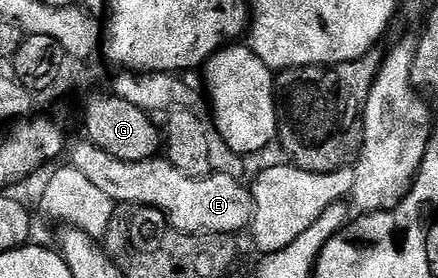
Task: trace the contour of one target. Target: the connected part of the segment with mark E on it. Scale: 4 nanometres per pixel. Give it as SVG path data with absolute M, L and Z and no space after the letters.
M81 141L70 151L69 166L76 168L101 192L114 200L115 204L131 203L132 205L144 205L155 207L157 211L163 211L166 220L177 231L183 231L189 235L232 235L237 236L238 231L245 232L249 228L251 219L254 218L254 197L249 186L245 182L233 179L227 175L211 173L209 175L185 175L176 165L172 165L165 157L155 157L148 161L120 161L112 157L104 149L89 141Z

